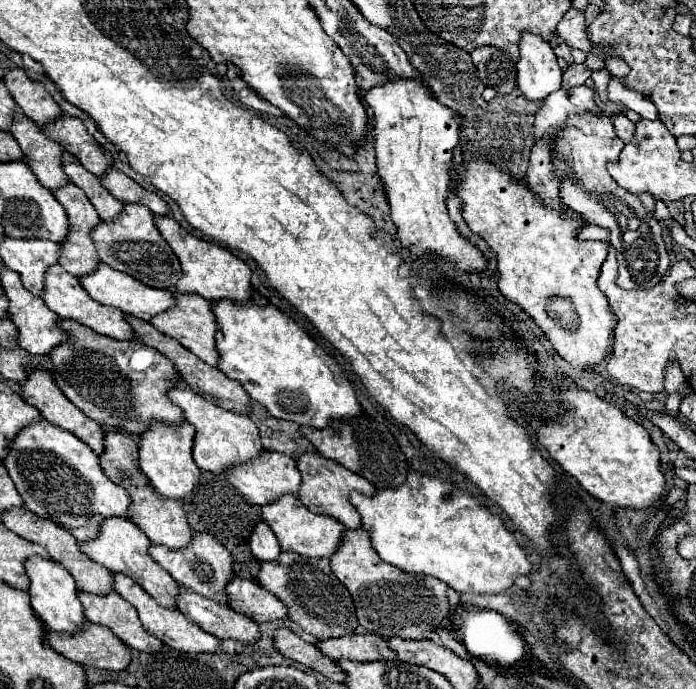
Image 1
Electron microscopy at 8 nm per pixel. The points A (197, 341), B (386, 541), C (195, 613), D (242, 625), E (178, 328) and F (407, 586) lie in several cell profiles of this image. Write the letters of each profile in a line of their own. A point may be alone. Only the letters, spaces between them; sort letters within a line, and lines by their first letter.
A E
B
C D
F

